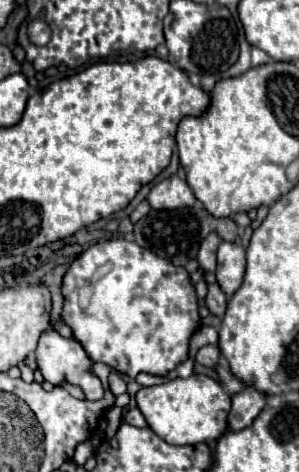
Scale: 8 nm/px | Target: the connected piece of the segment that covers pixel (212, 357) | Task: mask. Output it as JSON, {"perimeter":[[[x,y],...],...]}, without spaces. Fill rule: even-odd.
{"perimeter":[[[202,346],[196,354],[196,362],[206,368],[216,368],[220,360],[220,348],[218,346]]]}

